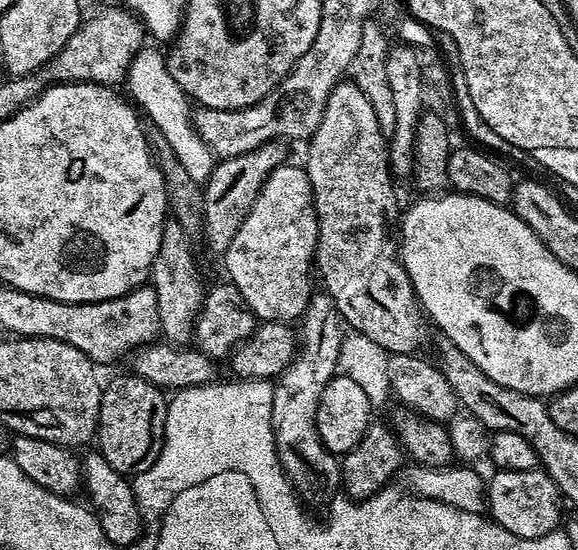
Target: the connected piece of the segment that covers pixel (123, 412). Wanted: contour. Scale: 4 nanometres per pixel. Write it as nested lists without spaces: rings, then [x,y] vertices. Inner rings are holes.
[[[126,374],[110,384],[108,381],[101,394],[95,437],[95,444],[101,447],[100,459],[128,478],[148,470],[155,458],[159,458],[165,441],[166,407],[166,393],[143,378]]]

